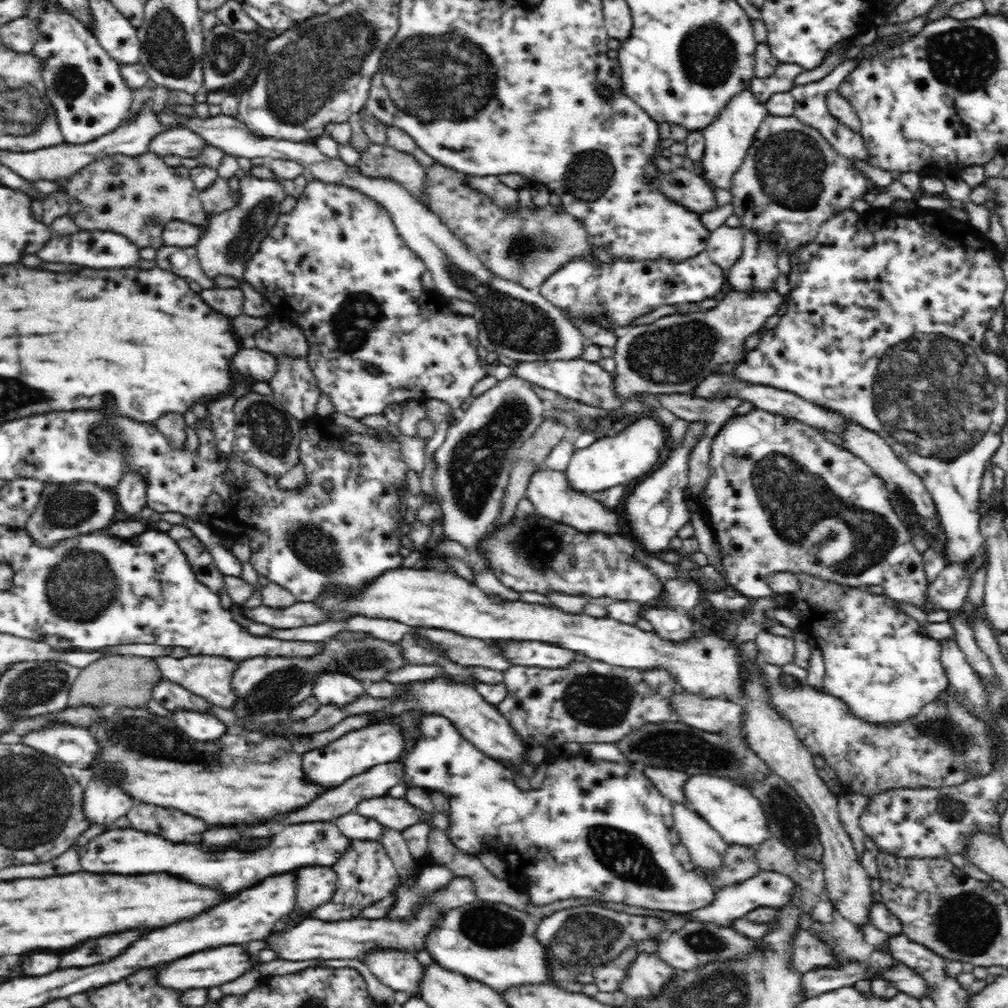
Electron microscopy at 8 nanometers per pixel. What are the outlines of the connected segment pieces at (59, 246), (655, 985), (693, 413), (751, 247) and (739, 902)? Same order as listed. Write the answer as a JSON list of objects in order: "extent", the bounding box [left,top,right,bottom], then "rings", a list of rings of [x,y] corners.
[{"extent":[35,231,142,270],"rings":[[[80,231],[72,236],[53,235],[35,255],[44,262],[66,262],[94,270],[115,270],[135,267],[142,256],[140,247],[128,237],[114,231]]]},{"extent":[618,951,675,1000],"rings":[[[638,951],[618,980],[619,990],[624,992],[629,1000],[653,997],[661,986],[673,977],[674,971],[675,969],[655,952]]]},{"extent":[660,394,744,438],"rings":[[[664,394],[660,396],[662,406],[676,414],[678,418],[692,422],[703,422],[706,434],[710,438],[720,430],[720,427],[734,416],[736,408],[744,401],[733,397],[715,397],[712,399],[692,398],[689,394]]]},{"extent":[725,230,779,293],"rings":[[[744,230],[743,251],[735,264],[725,271],[730,293],[764,293],[776,290],[779,269],[774,242],[763,242]]]},{"extent":[676,870,795,926],"rings":[[[762,870],[756,872],[752,878],[746,878],[736,884],[728,884],[720,890],[713,892],[713,899],[703,907],[690,909],[686,912],[676,913],[684,920],[697,920],[698,922],[709,922],[716,926],[726,926],[730,920],[744,918],[747,912],[760,905],[772,905],[778,910],[789,901],[789,892],[794,888],[795,882],[787,874],[777,870]]]}]

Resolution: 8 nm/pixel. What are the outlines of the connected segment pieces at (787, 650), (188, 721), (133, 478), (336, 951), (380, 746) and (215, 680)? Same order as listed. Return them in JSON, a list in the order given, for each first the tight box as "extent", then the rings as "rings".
[{"extent":[755,625,795,666],"rings":[[[768,625],[755,634],[755,641],[760,649],[760,656],[766,663],[781,666],[782,663],[794,662],[795,651],[792,638],[768,632]]]},{"extent":[170,707,228,740],"rings":[[[184,707],[170,710],[170,716],[176,726],[194,740],[216,740],[228,732],[224,723],[209,711],[196,711]]]},{"extent":[113,472,147,516],"rings":[[[133,472],[124,474],[122,482],[113,492],[116,495],[117,508],[122,510],[125,516],[138,516],[147,502],[144,483]]]},{"extent":[264,876,477,960],"rings":[[[457,876],[452,883],[443,890],[441,895],[433,896],[435,904],[422,906],[412,920],[381,921],[362,917],[348,917],[337,921],[325,921],[316,917],[302,915],[298,924],[289,924],[290,928],[274,930],[264,936],[266,948],[274,950],[277,958],[282,960],[310,960],[310,959],[356,959],[372,947],[396,947],[406,949],[414,954],[416,950],[424,950],[423,938],[431,929],[433,922],[450,907],[463,905],[477,900],[475,882],[468,876]]]},{"extent":[302,724,405,788],"rings":[[[372,724],[358,730],[342,734],[340,738],[328,742],[322,748],[314,748],[304,752],[302,759],[302,775],[308,785],[316,788],[340,787],[344,782],[358,776],[374,766],[397,762],[405,750],[405,741],[400,731],[393,724]]]},{"extent":[151,654,237,708],"rings":[[[203,654],[184,656],[184,658],[173,658],[172,655],[156,655],[151,659],[156,663],[162,678],[180,684],[210,704],[223,708],[229,708],[230,705],[233,705],[235,696],[229,690],[229,678],[237,665],[233,660]]]}]

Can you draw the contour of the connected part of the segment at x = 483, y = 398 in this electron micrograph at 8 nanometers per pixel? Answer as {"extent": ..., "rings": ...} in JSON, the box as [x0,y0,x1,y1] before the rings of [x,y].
{"extent":[431,376,548,600],"rings":[[[510,376],[498,381],[484,394],[472,398],[468,410],[459,411],[456,422],[448,426],[446,438],[431,454],[435,468],[433,469],[432,482],[435,488],[436,499],[441,510],[444,537],[454,540],[464,546],[469,557],[470,568],[473,571],[474,583],[490,595],[500,595],[507,600],[520,600],[521,593],[504,586],[496,574],[490,572],[484,554],[479,550],[480,538],[494,525],[502,511],[502,502],[506,496],[511,470],[515,463],[520,446],[535,434],[543,422],[543,412],[548,407],[532,389],[532,383],[515,376]]]}

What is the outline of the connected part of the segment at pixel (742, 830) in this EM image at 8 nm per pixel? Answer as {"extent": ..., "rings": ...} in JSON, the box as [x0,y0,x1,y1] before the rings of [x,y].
{"extent":[681,772,768,846],"rings":[[[706,772],[692,773],[682,784],[681,792],[686,801],[685,806],[710,824],[727,843],[750,846],[768,839],[767,817],[760,800],[736,782]]]}

